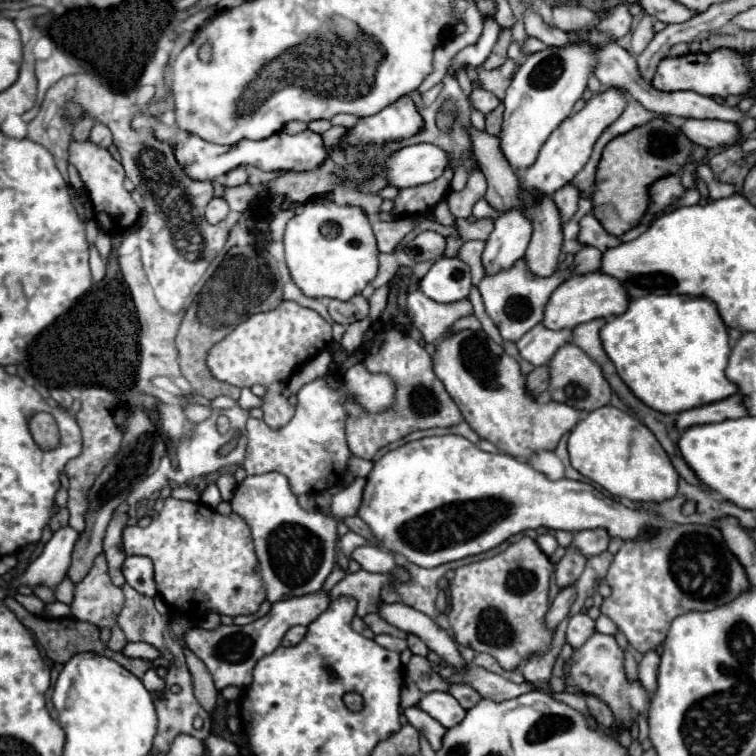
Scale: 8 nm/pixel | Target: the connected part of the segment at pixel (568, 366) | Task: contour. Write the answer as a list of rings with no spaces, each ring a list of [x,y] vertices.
[[[575,344],[561,346],[549,362],[549,396],[555,402],[563,402],[579,412],[597,410],[611,400],[611,388],[601,374],[601,368]]]

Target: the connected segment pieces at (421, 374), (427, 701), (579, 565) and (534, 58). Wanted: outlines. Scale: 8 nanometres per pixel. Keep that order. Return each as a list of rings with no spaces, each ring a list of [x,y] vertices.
[[[395,328],[383,330],[381,334],[377,334],[377,342],[371,348],[369,356],[363,360],[363,364],[367,366],[369,372],[389,374],[395,380],[399,392],[397,392],[395,408],[389,412],[383,412],[383,414],[367,414],[367,412],[363,412],[363,408],[359,408],[351,400],[347,400],[347,412],[349,412],[347,442],[349,442],[351,452],[357,458],[373,460],[373,456],[377,454],[379,448],[383,448],[395,440],[401,440],[409,432],[435,428],[435,426],[457,426],[463,422],[463,416],[461,416],[457,404],[449,398],[445,386],[437,380],[437,376],[433,372],[433,358],[411,336],[407,336]]]
[[[449,692],[423,694],[417,708],[427,712],[431,718],[435,718],[445,728],[451,728],[465,718],[465,710],[461,708],[461,704]]]
[[[567,548],[567,554],[557,562],[555,566],[555,580],[557,580],[557,586],[559,588],[567,588],[567,586],[573,586],[577,582],[577,578],[581,576],[583,572],[583,566],[585,566],[587,558],[577,554],[575,550]]]
[[[583,26],[567,34],[571,34],[571,40],[565,46],[547,48],[527,56],[507,88],[507,96],[503,100],[505,120],[499,140],[505,158],[515,168],[529,168],[535,164],[535,158],[549,134],[571,114],[575,102],[583,96],[587,80],[597,66],[597,50],[607,42],[613,42],[613,36],[609,32],[601,32],[597,26]]]

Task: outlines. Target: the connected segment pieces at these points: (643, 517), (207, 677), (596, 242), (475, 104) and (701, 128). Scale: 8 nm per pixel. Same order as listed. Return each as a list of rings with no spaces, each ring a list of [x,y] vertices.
[[[455,434],[407,442],[377,460],[373,472],[367,478],[359,518],[367,522],[367,526],[387,550],[405,556],[409,562],[421,568],[435,568],[473,554],[487,552],[507,538],[529,528],[537,530],[539,526],[567,532],[603,528],[611,538],[621,540],[647,538],[647,534],[655,534],[655,530],[659,530],[661,526],[657,524],[659,516],[653,510],[631,510],[585,482],[567,478],[555,482],[547,480],[527,462],[521,462],[509,454],[487,454],[467,438]]]
[[[183,650],[185,658],[187,658],[187,668],[193,676],[193,688],[195,688],[195,696],[201,702],[201,706],[207,712],[213,712],[215,708],[215,700],[217,700],[217,688],[213,684],[213,678],[207,670],[207,666],[203,666],[203,662],[199,658],[195,658],[195,654],[191,654],[191,650]]]
[[[593,214],[583,216],[579,226],[579,242],[585,246],[593,246],[604,252],[618,245],[618,238],[607,234]]]
[[[473,88],[469,94],[469,104],[473,110],[479,110],[481,114],[489,114],[491,110],[497,108],[499,98],[495,98],[495,94],[491,94],[483,88]]]
[[[685,118],[681,132],[687,134],[687,138],[693,144],[699,144],[703,148],[715,148],[721,144],[731,146],[739,140],[739,126],[733,122],[723,122],[723,120]]]

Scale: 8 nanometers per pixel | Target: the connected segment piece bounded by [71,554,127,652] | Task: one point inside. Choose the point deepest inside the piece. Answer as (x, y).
(97, 601)

